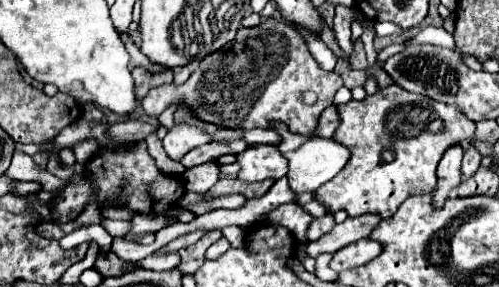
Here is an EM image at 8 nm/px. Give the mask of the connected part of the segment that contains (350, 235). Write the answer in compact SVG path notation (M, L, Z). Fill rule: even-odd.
M363 213L357 217L347 217L343 223L335 225L333 231L329 231L321 239L309 243L307 253L311 257L317 257L319 253L335 253L349 243L355 243L363 237L369 237L379 221L381 221L379 213Z

